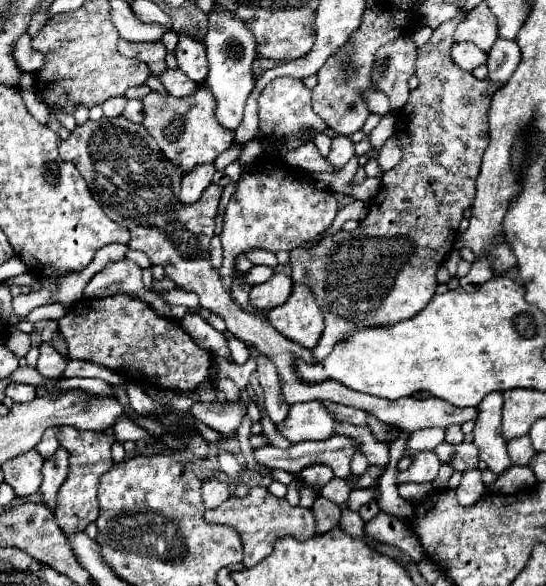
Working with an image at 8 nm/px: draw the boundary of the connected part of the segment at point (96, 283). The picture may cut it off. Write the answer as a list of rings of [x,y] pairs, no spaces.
[[[131,261],[109,263],[109,267],[99,271],[85,287],[87,299],[109,297],[115,293],[135,295],[137,299],[153,305],[153,311],[157,311],[157,315],[163,315],[163,317],[173,319],[173,321],[181,321],[187,313],[187,307],[171,305],[159,293],[145,289],[145,285],[141,281],[141,267],[131,263]]]

